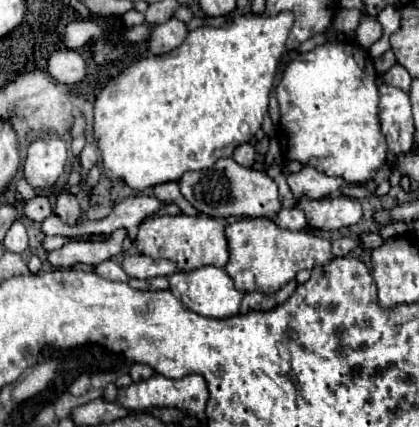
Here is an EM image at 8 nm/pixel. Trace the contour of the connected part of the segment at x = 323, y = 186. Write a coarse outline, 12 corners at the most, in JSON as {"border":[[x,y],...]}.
{"border":[[304,165],[288,177],[298,203],[322,199],[342,187],[342,179],[320,175]]}

